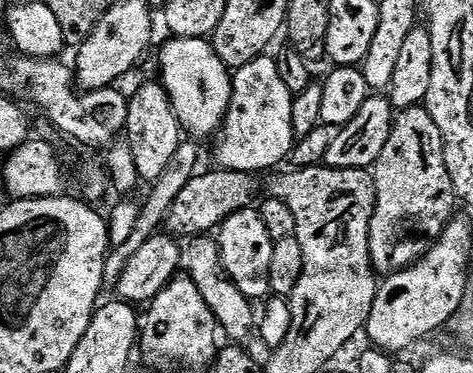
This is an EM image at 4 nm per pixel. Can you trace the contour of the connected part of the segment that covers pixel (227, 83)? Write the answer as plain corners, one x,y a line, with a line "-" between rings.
175,37
159,53
159,73
163,90
169,95
180,126
192,138
218,134
231,102
232,70
218,58
212,42
202,37

